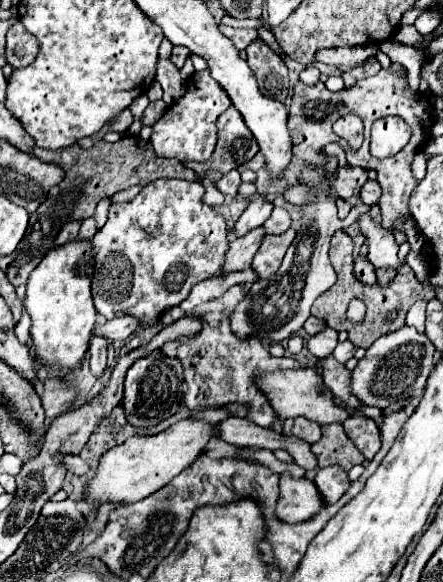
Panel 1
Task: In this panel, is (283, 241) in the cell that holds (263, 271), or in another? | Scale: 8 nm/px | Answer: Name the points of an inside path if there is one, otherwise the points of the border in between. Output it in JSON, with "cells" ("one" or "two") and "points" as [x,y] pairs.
{"cells":"one","points":[[260,264]]}

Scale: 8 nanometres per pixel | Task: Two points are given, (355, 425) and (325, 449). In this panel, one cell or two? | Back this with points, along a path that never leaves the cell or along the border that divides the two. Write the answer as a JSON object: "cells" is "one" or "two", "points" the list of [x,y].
{"cells":"two","points":[[342,423],[346,434],[352,439],[354,444],[357,444],[365,459]]}

